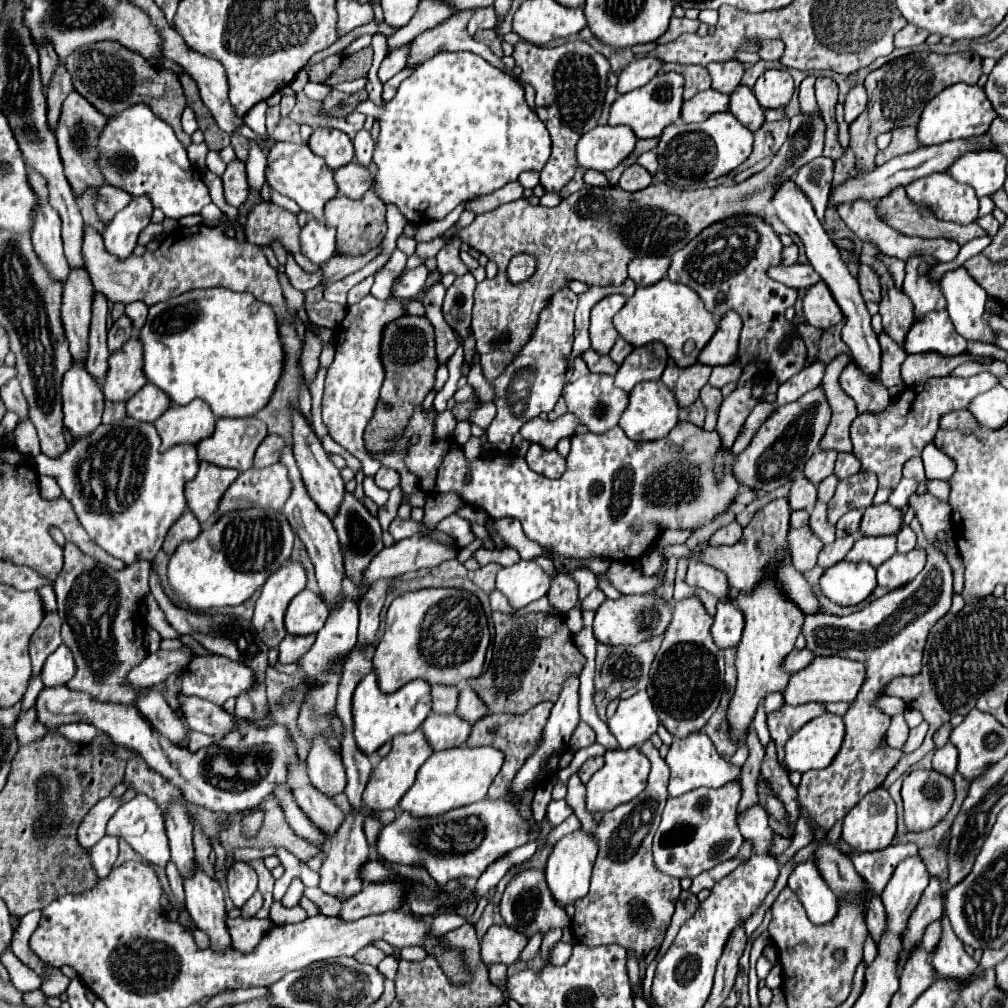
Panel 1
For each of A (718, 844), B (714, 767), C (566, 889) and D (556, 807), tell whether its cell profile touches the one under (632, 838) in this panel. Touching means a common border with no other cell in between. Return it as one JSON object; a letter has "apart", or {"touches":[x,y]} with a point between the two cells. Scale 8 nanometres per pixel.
{"A":{"touches":[652,846]},"B":{"touches":[669,776]},"C":{"touches":[593,863]},"D":{"touches":[568,806]}}

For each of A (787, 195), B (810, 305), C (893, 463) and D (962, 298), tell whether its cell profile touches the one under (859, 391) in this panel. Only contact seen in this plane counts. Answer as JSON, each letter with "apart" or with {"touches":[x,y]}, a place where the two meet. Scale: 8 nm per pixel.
{"A":{"touches":[863,371]},"B":"apart","C":{"touches":[876,413]},"D":"apart"}

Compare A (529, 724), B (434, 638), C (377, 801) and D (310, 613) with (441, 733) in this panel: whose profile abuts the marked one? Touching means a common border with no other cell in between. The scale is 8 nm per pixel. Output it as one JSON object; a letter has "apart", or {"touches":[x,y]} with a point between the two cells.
{"A":{"touches":[469,734]},"B":"apart","C":{"touches":[426,739]},"D":"apart"}

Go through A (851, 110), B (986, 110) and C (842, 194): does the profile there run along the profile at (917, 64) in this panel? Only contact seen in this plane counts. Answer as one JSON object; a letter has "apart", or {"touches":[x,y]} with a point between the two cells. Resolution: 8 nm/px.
{"A":{"touches":[865,105]},"B":{"touches":[940,92]},"C":{"touches":[868,172]}}

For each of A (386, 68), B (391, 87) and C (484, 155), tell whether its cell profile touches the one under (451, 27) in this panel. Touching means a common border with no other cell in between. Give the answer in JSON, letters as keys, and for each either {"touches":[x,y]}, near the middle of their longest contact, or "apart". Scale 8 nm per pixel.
{"A":{"touches":[407,55]},"B":{"touches":[412,66]},"C":{"touches":[475,54]}}

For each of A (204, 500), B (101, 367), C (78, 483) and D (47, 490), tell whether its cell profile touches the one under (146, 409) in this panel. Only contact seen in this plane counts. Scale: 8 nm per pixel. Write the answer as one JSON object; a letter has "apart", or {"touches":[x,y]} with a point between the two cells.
{"A":"apart","B":"apart","C":{"touches":[139,420]},"D":"apart"}

